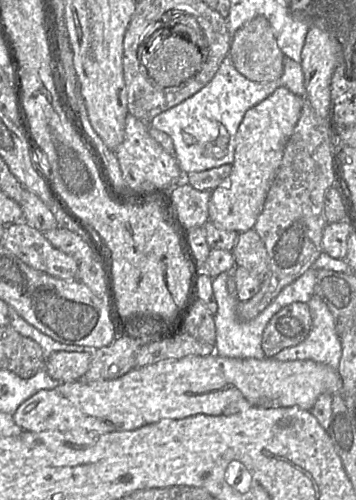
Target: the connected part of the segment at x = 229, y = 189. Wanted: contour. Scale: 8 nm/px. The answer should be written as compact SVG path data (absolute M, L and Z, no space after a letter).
M280 87L247 110L236 134L231 173L210 193L209 221L220 228L238 233L254 228L280 167L286 143L300 118L302 106L303 100L300 97Z

